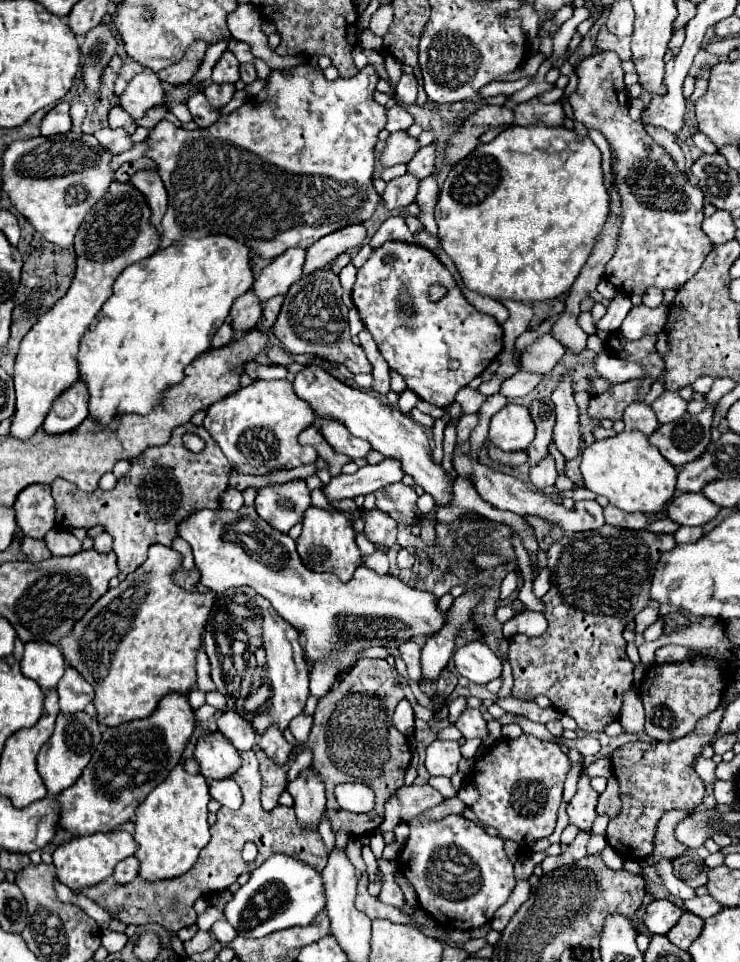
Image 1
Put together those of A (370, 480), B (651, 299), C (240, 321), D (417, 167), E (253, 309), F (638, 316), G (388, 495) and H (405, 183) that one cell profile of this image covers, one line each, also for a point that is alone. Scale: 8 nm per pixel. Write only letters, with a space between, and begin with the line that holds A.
A
B
C E
D
F
G
H

